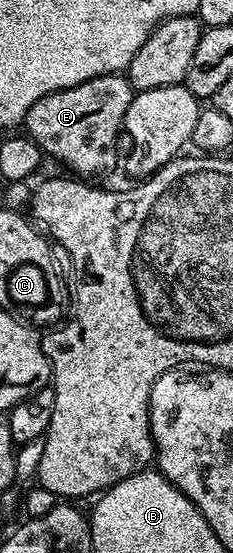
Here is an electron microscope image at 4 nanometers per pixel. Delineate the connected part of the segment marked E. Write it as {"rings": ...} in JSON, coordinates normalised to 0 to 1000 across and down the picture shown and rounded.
{"rings":[[[476,130],[386,141],[313,159],[163,177],[103,208],[99,237],[189,273],[193,284],[262,289],[343,322],[429,318],[498,297],[498,251],[524,246],[541,199],[575,172],[545,136]]]}

